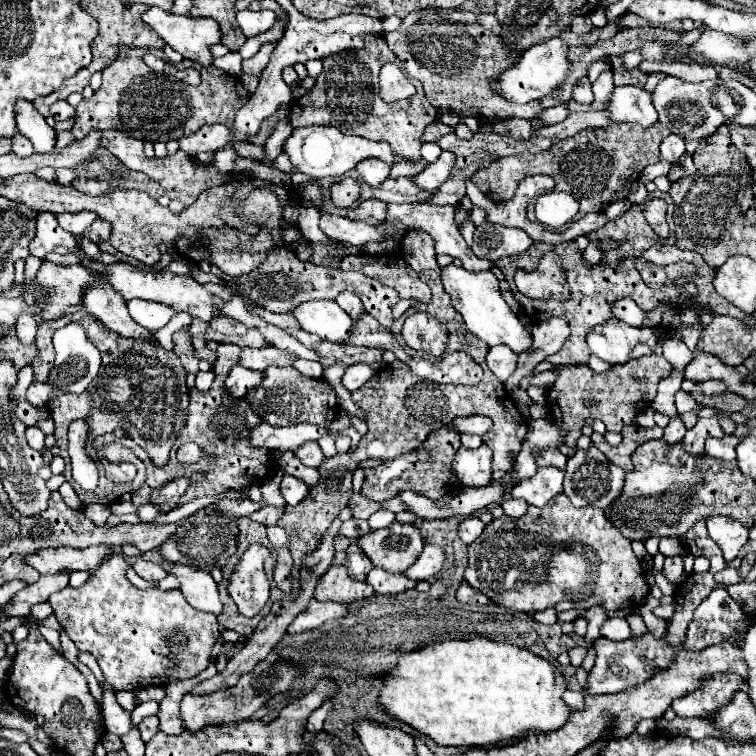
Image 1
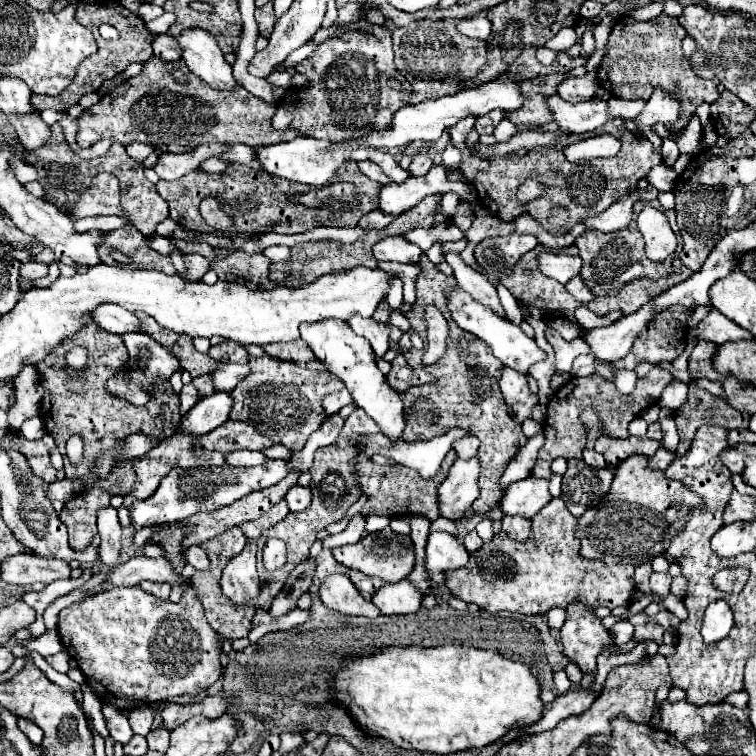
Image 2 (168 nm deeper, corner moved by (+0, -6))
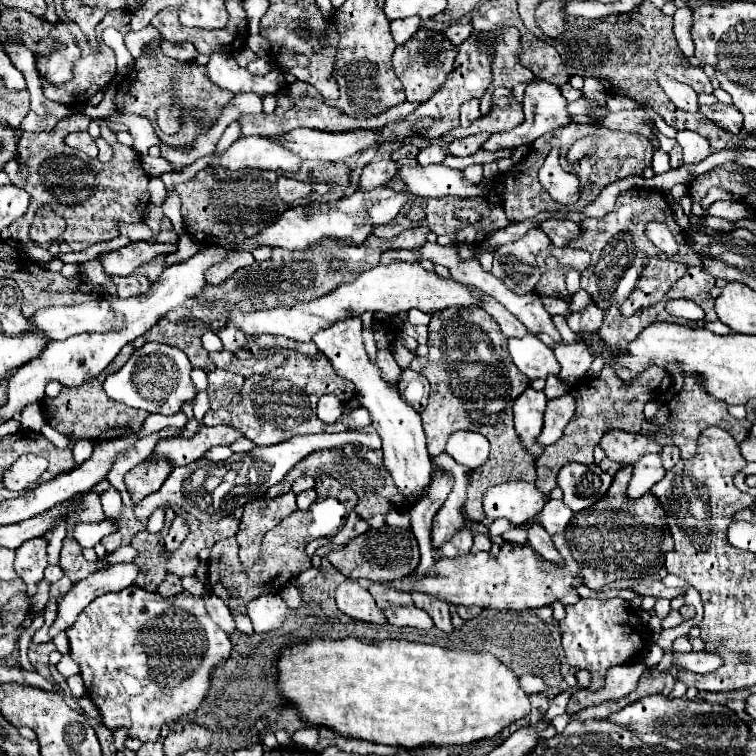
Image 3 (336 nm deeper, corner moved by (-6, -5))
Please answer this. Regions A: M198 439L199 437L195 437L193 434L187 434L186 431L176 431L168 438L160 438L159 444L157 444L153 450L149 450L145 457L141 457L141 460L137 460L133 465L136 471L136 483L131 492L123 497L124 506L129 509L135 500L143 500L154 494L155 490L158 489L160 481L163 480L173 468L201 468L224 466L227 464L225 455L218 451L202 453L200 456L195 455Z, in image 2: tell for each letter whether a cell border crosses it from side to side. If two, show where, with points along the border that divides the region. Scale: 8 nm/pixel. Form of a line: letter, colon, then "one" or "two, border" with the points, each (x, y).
A: one

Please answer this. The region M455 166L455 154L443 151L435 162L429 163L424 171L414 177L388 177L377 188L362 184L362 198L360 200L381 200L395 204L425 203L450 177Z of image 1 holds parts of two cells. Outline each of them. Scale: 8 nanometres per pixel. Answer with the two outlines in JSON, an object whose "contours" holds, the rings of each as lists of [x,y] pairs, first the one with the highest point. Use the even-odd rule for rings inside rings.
{"contours":[[[[443,151],[424,171],[411,177],[419,191],[436,191],[450,177],[455,166],[455,154]]],[[[388,177],[377,188],[362,184],[362,198],[360,200],[381,200],[382,202],[395,204],[425,203],[433,191],[419,191],[415,187],[411,177]]]]}

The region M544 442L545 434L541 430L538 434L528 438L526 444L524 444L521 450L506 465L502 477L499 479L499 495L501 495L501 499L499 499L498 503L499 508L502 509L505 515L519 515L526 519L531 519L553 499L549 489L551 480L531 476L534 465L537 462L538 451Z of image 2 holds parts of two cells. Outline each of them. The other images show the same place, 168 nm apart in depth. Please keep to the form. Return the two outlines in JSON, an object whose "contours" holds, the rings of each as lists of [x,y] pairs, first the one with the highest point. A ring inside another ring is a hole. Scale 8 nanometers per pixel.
{"contours":[[[[544,431],[528,438],[526,444],[521,448],[514,458],[508,462],[501,479],[499,479],[499,495],[505,494],[505,488],[510,483],[518,482],[523,478],[529,478],[537,462],[537,454],[545,442]]],[[[530,476],[510,483],[499,499],[499,508],[507,516],[523,516],[531,519],[552,500],[549,485],[551,480]]]]}

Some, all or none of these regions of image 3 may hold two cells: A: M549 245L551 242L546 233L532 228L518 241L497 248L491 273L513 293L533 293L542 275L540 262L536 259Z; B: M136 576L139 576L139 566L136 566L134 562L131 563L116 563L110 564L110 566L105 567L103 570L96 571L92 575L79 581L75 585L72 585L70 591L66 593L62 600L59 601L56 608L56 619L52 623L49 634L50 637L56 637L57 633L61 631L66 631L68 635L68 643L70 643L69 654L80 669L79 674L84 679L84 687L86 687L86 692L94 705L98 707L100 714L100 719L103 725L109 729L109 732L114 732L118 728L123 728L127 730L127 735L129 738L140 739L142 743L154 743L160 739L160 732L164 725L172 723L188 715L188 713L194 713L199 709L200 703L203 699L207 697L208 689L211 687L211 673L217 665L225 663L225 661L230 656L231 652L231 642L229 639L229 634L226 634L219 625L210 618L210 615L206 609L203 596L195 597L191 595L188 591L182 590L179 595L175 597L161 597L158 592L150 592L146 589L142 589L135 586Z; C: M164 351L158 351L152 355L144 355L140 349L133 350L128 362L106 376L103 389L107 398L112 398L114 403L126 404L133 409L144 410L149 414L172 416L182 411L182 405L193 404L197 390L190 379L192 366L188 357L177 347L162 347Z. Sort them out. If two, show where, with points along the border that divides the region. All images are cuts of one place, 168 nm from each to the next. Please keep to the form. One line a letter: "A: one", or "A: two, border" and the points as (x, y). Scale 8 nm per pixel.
A: one
B: two, border (133, 585), (98, 596), (65, 630)
C: one

